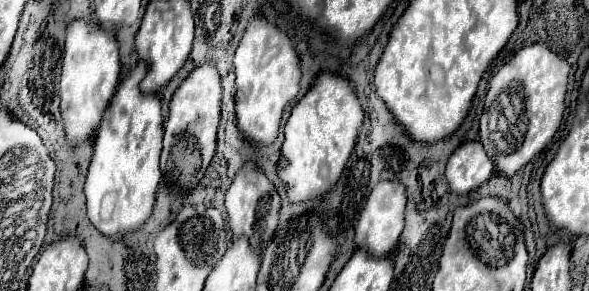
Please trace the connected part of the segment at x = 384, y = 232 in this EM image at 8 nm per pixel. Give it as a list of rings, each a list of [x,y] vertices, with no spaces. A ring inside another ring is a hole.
[[[380,181],[372,189],[372,193],[358,217],[356,245],[358,247],[366,245],[370,255],[390,253],[394,249],[394,245],[398,243],[398,237],[404,229],[404,207],[406,207],[406,187],[398,181]]]

